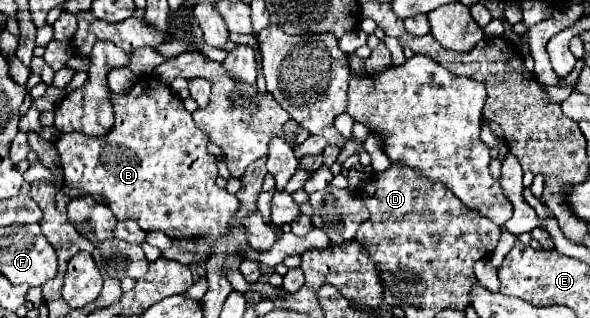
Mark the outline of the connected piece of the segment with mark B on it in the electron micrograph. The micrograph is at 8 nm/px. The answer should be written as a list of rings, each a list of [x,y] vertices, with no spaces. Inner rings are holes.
[[[146,77],[146,81],[138,81],[128,93],[112,93],[110,95],[110,101],[112,101],[112,107],[114,107],[114,125],[112,129],[104,135],[104,137],[84,137],[84,133],[60,133],[60,137],[56,139],[56,149],[58,149],[58,155],[60,155],[60,167],[64,171],[64,185],[70,187],[70,189],[78,189],[82,191],[84,195],[102,195],[106,201],[108,201],[108,207],[110,211],[114,213],[114,217],[118,221],[128,221],[128,219],[134,219],[144,231],[162,231],[166,233],[170,239],[206,239],[210,237],[210,243],[216,245],[222,237],[228,237],[232,235],[232,221],[236,219],[238,211],[240,211],[240,201],[236,195],[228,193],[226,189],[220,189],[214,181],[218,177],[218,169],[216,169],[216,157],[210,155],[206,151],[206,143],[208,143],[208,137],[204,131],[200,131],[194,123],[192,123],[192,115],[184,109],[184,103],[182,99],[178,99],[172,89],[164,83],[160,83],[158,79],[152,79],[152,77]]]

